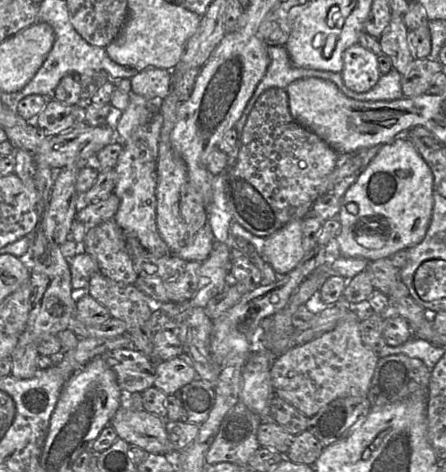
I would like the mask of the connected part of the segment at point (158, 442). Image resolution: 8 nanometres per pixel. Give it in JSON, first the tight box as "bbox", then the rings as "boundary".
{"bbox":[111,406,175,454],"boundary":[[[120,406],[111,419],[119,439],[153,454],[175,454],[166,431],[166,419],[145,410]]]}

